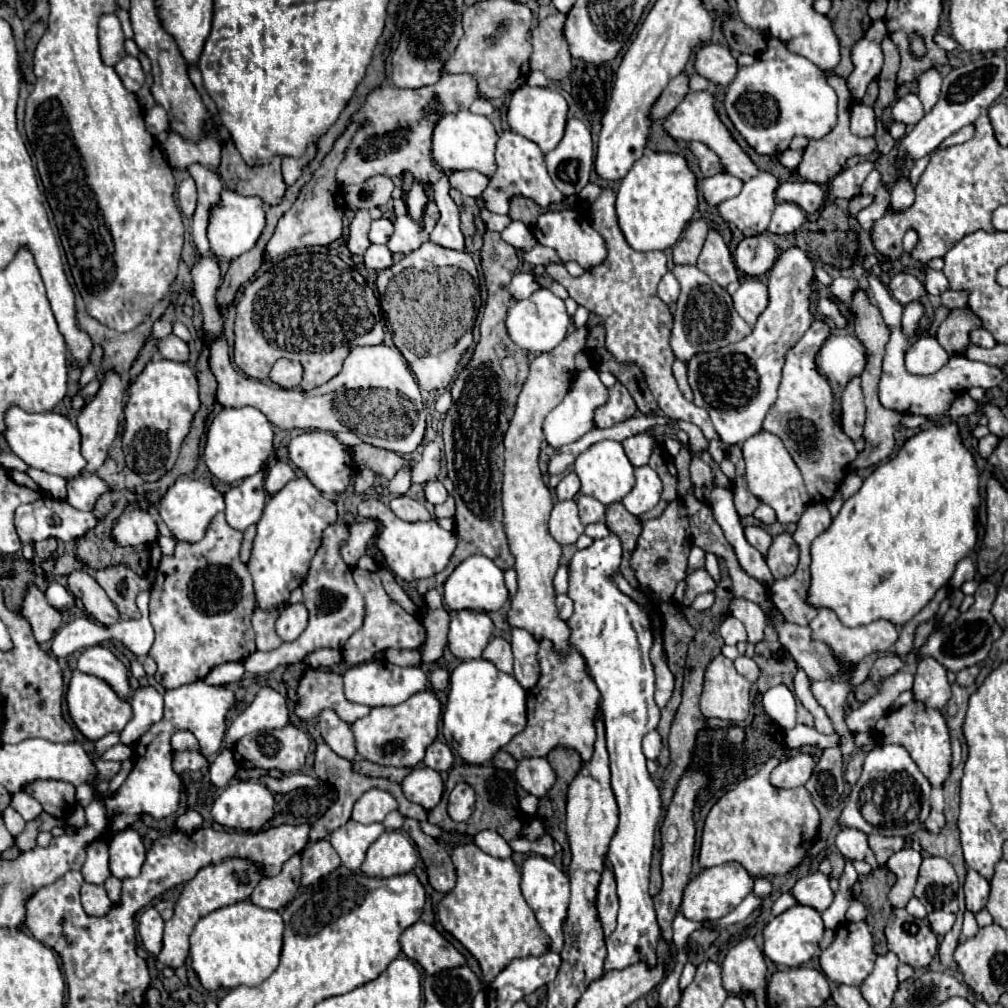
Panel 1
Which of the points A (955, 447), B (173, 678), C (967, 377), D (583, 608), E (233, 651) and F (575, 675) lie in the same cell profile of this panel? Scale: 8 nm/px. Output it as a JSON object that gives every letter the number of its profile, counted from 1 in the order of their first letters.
{"A":1,"B":2,"C":3,"D":4,"E":2,"F":5}

